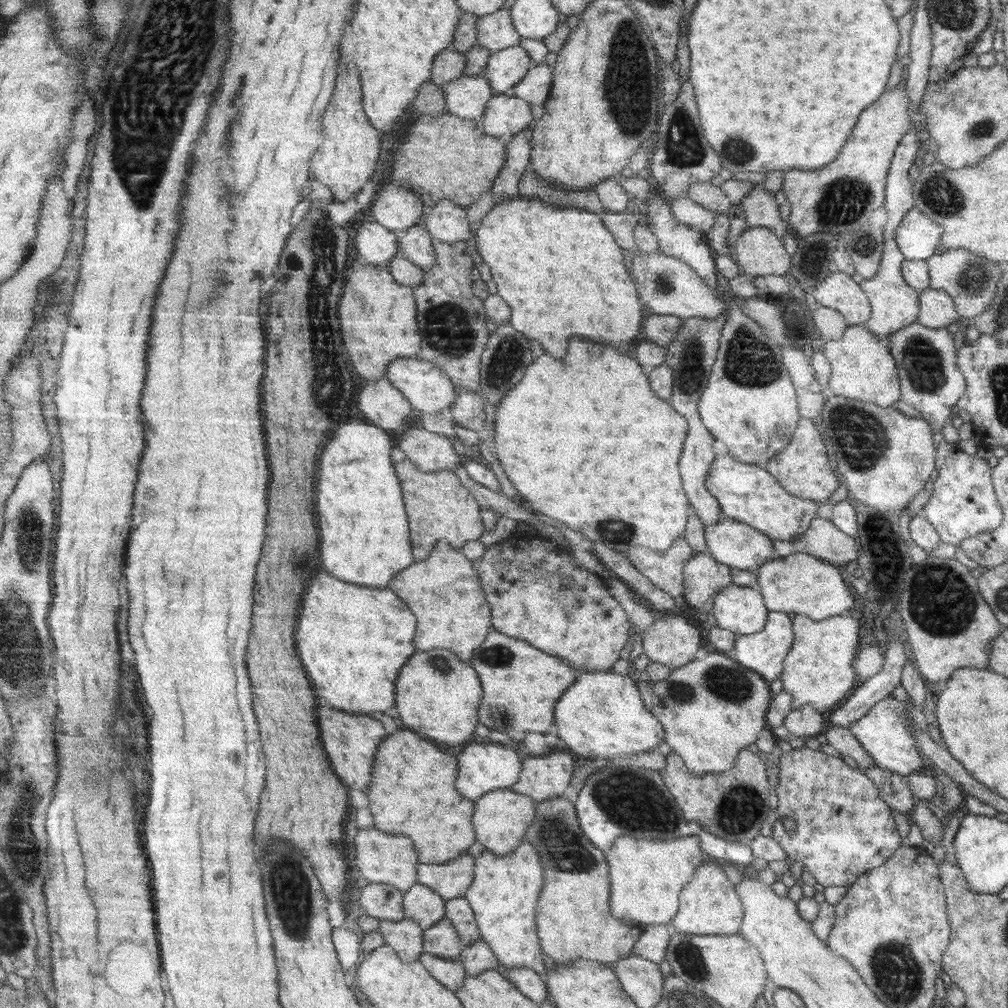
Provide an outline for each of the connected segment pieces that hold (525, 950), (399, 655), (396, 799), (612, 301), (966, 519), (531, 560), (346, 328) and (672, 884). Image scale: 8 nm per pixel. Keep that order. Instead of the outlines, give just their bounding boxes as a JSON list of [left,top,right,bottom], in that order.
[[466,839,549,981],[298,568,419,716],[370,726,479,864],[473,196,646,358],[923,439,1003,547],[473,532,634,672],[340,259,423,383],[609,836,706,924]]

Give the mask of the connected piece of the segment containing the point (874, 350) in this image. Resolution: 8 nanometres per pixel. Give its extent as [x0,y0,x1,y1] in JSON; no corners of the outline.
[824,324,901,408]

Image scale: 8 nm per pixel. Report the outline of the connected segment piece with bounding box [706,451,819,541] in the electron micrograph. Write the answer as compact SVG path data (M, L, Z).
M725 451L713 463L712 470L707 475L706 485L712 496L719 501L723 515L752 525L752 528L759 529L769 539L797 539L808 530L811 520L817 516L817 502L786 492L766 468L736 460Z

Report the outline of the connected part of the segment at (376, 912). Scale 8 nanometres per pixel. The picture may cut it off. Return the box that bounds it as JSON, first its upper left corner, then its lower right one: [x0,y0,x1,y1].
[360,882,407,922]

